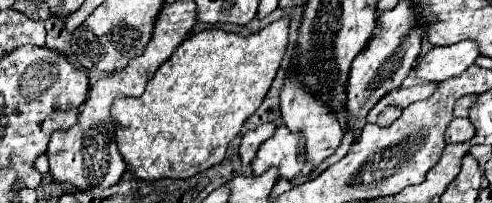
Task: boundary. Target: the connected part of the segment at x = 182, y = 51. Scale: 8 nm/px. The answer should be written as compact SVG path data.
M280 19L276 23L270 23L268 27L264 27L260 33L256 35L250 35L250 37L242 37L242 35L234 35L234 33L222 33L220 29L206 29L206 31L200 31L192 37L186 37L178 49L172 53L172 57L168 61L164 61L158 71L154 73L154 77L148 81L146 85L146 91L140 95L140 97L116 97L114 99L114 105L112 105L112 119L114 119L114 125L116 125L116 143L118 143L118 149L120 149L120 155L124 157L130 173L142 181L158 181L158 179L164 179L164 177L170 177L170 179L188 179L188 177L194 177L196 173L200 171L206 171L210 169L212 165L220 163L224 159L224 153L226 153L226 147L228 143L240 133L240 127L242 123L260 107L260 103L264 101L272 81L274 81L274 75L282 63L282 57L286 53L286 47L288 47L288 19Z

